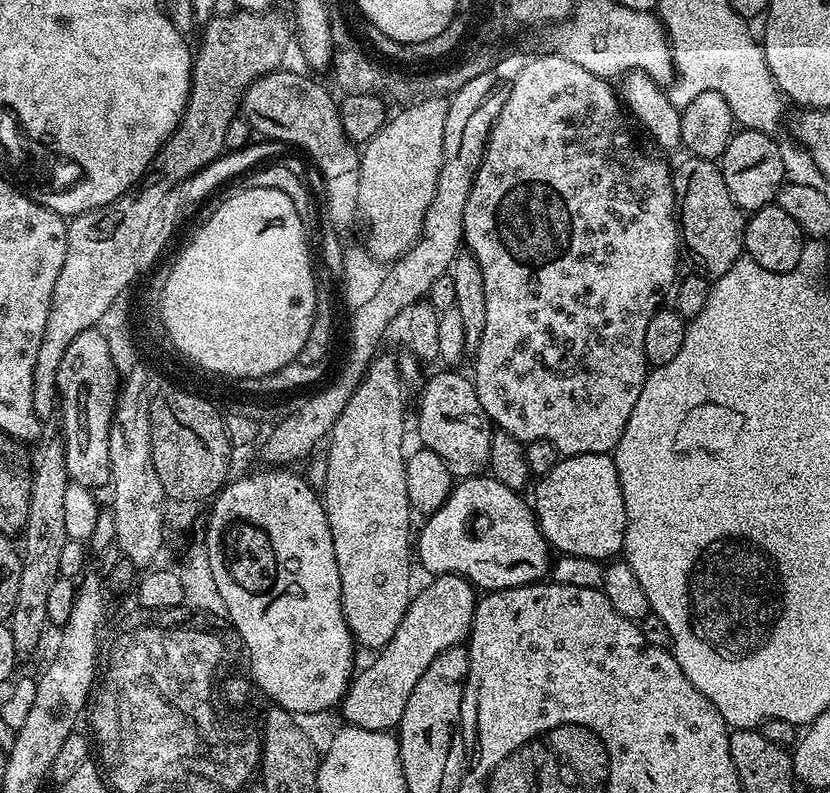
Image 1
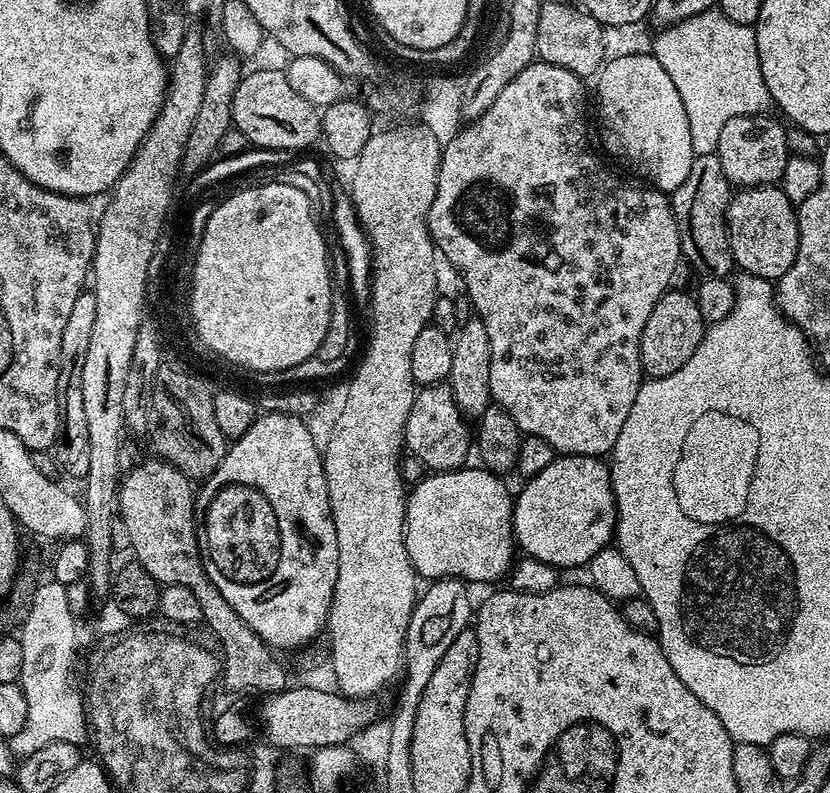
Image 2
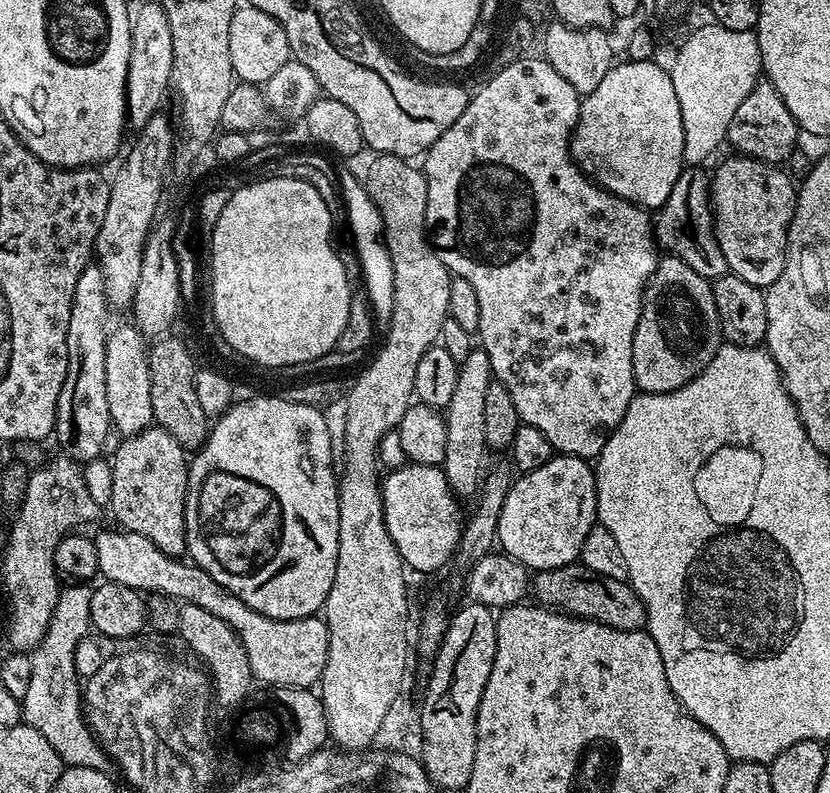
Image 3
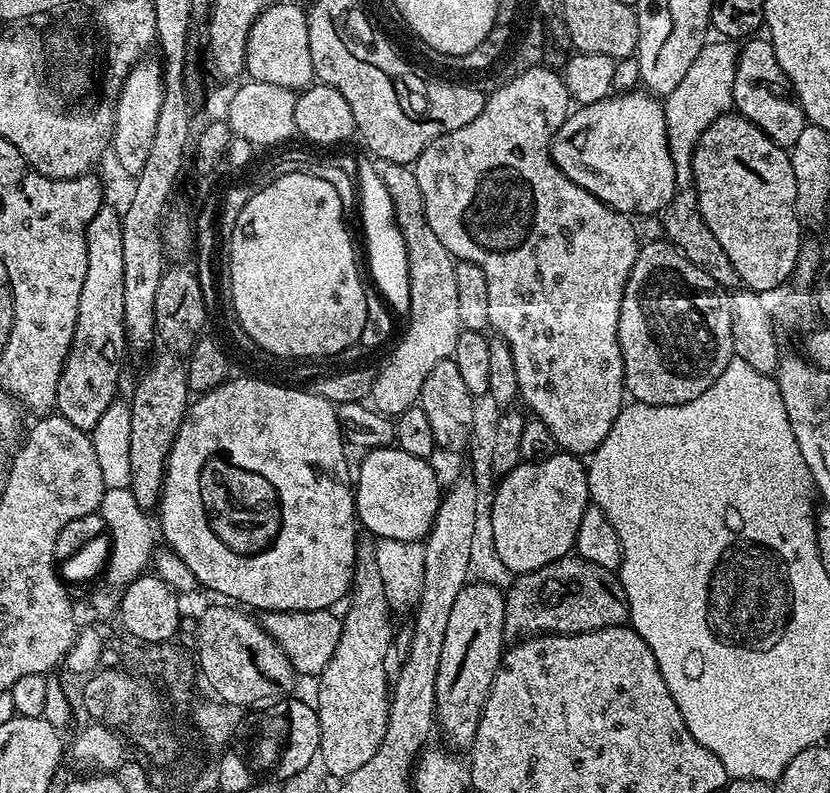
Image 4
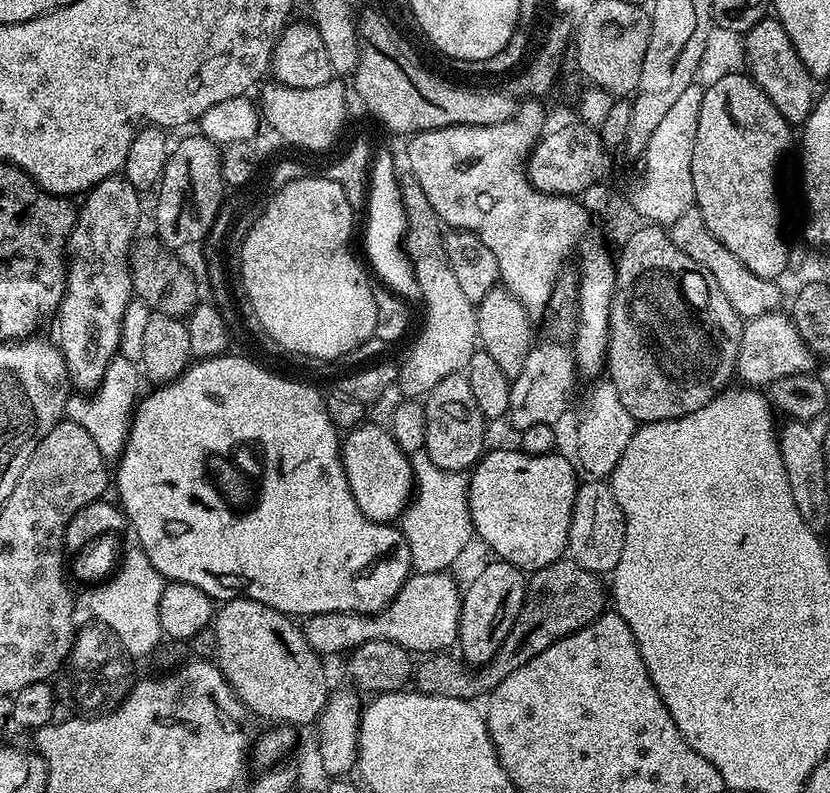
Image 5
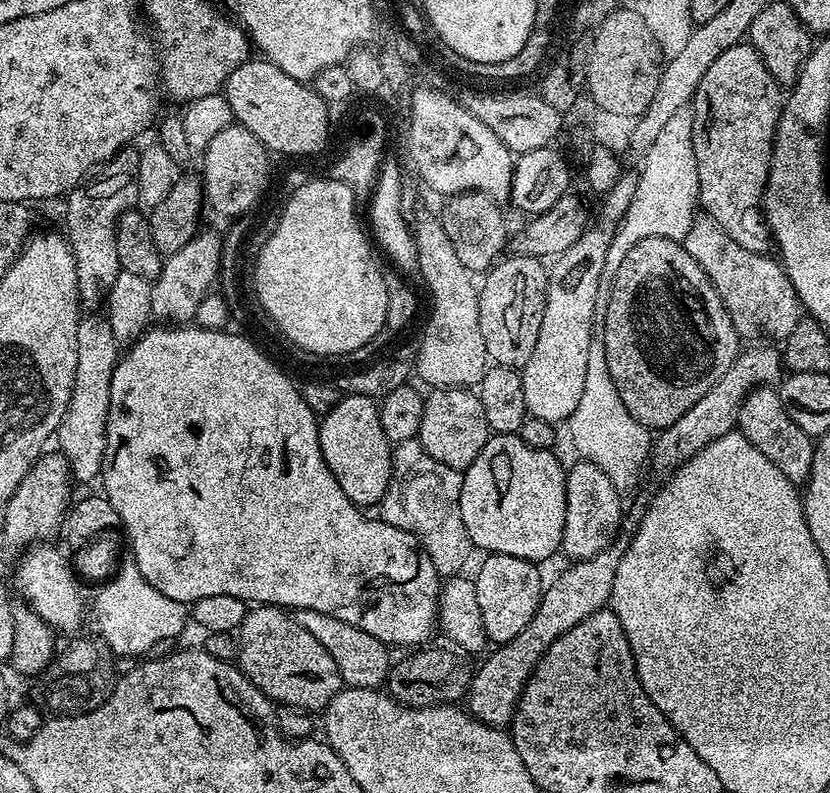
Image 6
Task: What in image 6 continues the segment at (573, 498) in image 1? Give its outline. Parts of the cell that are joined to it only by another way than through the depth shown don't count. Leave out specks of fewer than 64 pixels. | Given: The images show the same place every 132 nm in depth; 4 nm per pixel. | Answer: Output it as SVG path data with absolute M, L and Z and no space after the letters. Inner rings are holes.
M518 434L489 435L478 458L474 458L472 465L462 472L462 520L475 547L489 554L510 554L533 562L548 560L555 552L561 551L562 530L566 526L566 468L560 465L556 455L555 451L534 450L534 446L526 446Z

